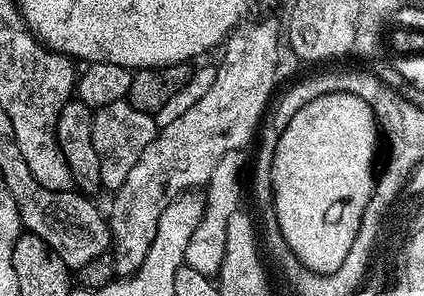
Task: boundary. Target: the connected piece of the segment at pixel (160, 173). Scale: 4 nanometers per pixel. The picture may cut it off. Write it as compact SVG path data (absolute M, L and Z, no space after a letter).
M255 22L252 26L243 24L238 27L226 39L225 47L227 51L223 54L223 59L217 62L215 79L213 80L213 88L209 88L209 92L205 92L205 96L201 96L201 100L197 100L197 104L193 104L193 108L189 108L189 112L185 112L181 116L177 116L177 120L173 120L173 124L162 127L156 133L155 138L149 144L149 148L145 148L145 152L141 152L141 156L137 156L137 164L133 164L133 169L129 171L129 176L125 180L125 184L121 184L119 190L114 191L111 202L111 214L109 210L109 229L111 231L110 253L115 259L115 273L119 276L130 276L136 274L141 268L141 264L145 260L145 256L149 256L149 244L153 244L153 236L157 236L157 220L161 220L161 212L165 212L165 208L179 194L185 190L194 190L202 187L213 176L213 168L217 168L217 160L221 160L221 156L225 156L234 150L243 150L246 142L255 134L255 129L259 126L259 117L263 114L263 109L267 106L267 101L271 98L271 93L275 90L275 73L279 70L279 36L281 40L281 30L279 34L279 26L275 22Z

